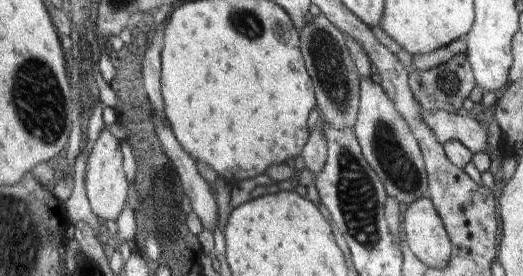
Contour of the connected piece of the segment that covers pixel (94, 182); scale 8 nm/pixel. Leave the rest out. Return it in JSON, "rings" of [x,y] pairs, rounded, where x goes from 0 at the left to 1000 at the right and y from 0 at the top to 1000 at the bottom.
{"rings":[[[205,457],[189,478],[168,565],[163,652],[166,714],[178,772],[201,797],[222,793],[243,736],[247,659],[235,612],[231,514],[207,475]]]}

